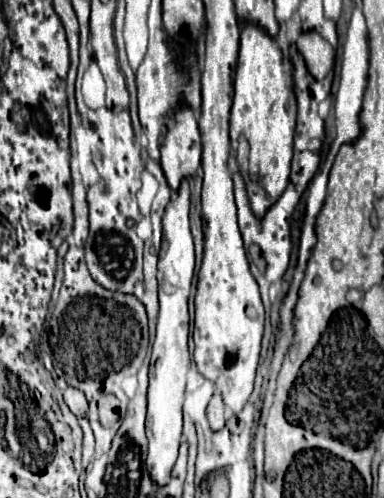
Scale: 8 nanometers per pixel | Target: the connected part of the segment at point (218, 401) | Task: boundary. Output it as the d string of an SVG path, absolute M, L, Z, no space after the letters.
M218 391L214 393L210 405L208 405L208 423L214 431L220 431L226 423L226 407L222 401L222 395L218 395Z

